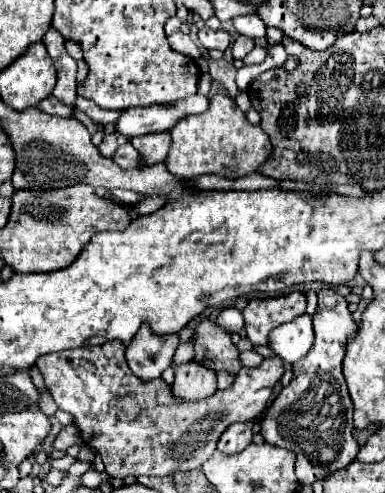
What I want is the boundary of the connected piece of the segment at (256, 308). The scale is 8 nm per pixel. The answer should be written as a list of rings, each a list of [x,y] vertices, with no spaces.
[[[292,292],[288,296],[278,298],[252,298],[242,310],[248,340],[252,344],[266,346],[270,330],[302,316],[304,312],[306,312],[306,296],[302,292]]]

